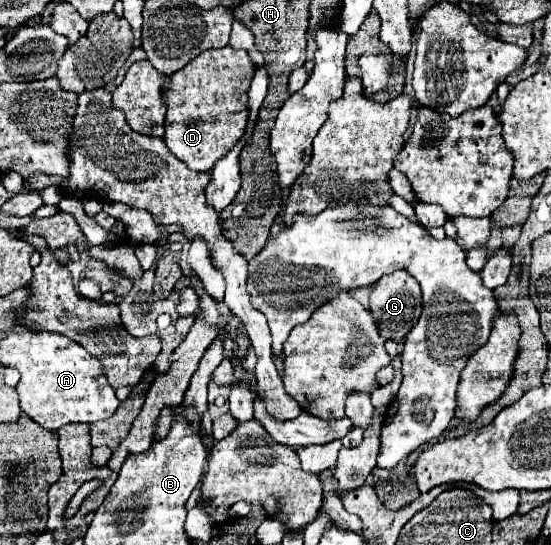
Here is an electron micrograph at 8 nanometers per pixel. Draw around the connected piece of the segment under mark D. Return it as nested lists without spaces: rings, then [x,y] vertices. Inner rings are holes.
[[[231,46],[211,48],[193,58],[187,66],[171,76],[167,92],[167,122],[165,144],[195,172],[209,172],[213,164],[223,158],[237,140],[245,134],[247,126],[247,90],[255,74],[255,64],[245,50]],[[197,100],[197,112],[191,112],[187,104]],[[205,100],[205,110],[201,102]]]

